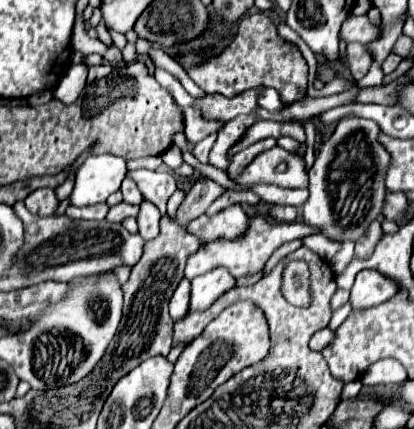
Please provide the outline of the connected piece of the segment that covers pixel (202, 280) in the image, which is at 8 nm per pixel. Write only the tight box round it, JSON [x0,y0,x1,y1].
[189,267,235,313]

